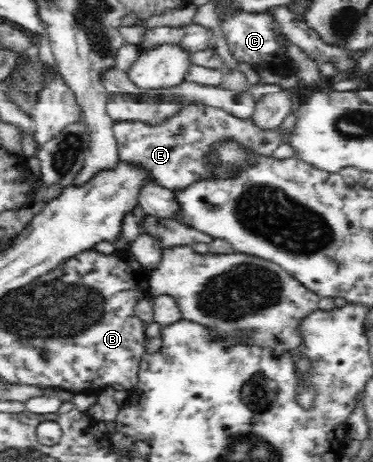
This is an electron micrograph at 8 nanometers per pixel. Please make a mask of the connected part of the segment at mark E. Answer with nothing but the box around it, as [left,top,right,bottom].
[112,101,292,191]

